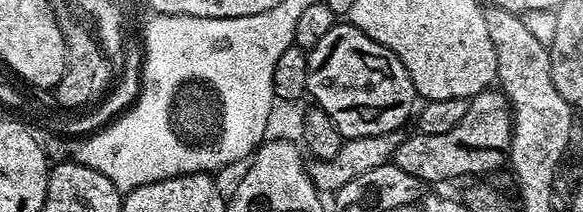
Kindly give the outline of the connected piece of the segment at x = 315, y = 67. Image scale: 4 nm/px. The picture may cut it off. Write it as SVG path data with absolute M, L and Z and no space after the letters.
M334 22L319 45L307 54L308 98L313 98L312 102L331 119L342 140L400 131L408 119L410 122L415 111L415 92L407 69L383 45L352 23Z

